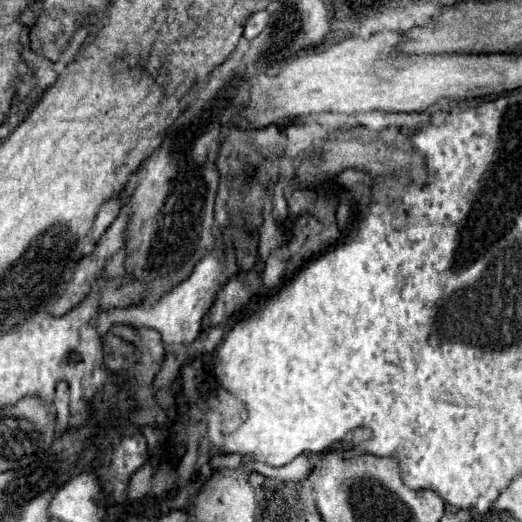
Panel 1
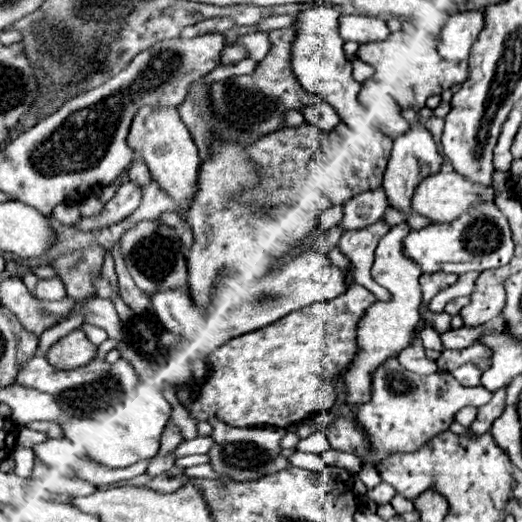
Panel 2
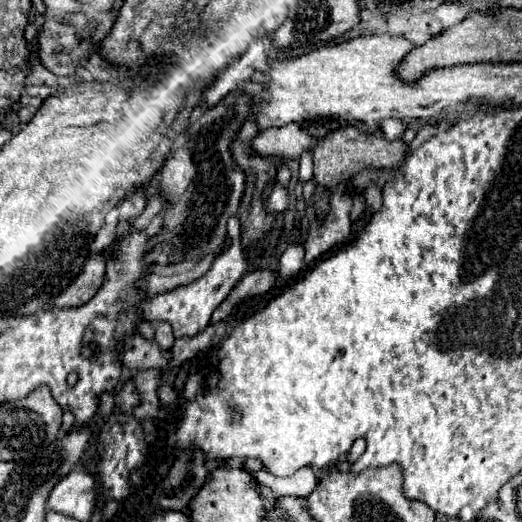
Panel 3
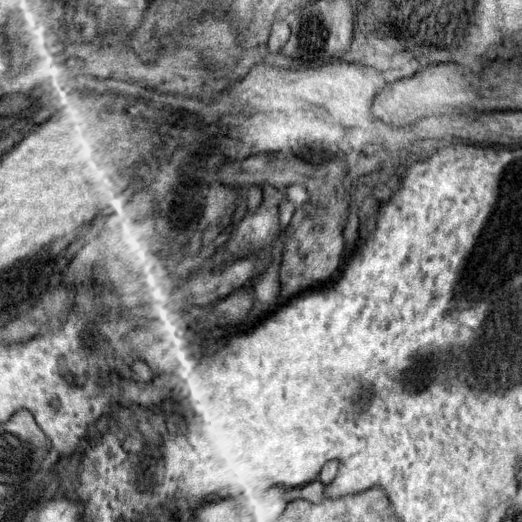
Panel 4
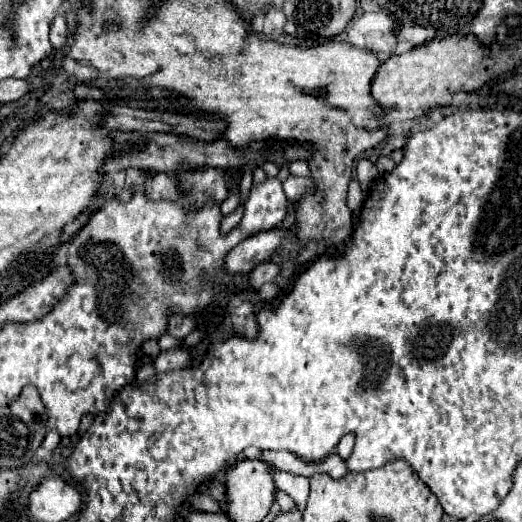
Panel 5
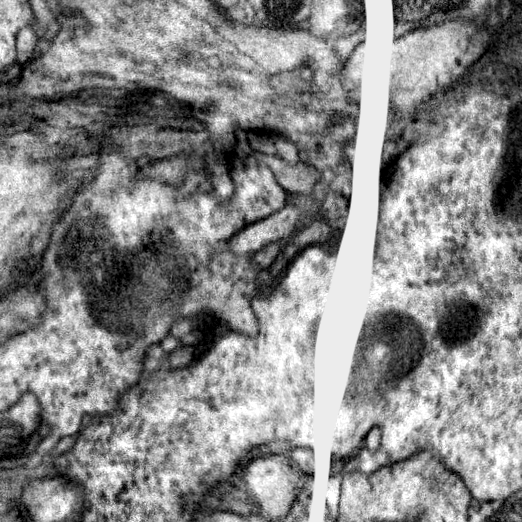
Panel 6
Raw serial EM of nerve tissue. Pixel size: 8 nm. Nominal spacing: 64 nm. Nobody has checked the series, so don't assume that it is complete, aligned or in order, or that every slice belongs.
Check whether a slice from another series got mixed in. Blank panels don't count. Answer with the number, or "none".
2

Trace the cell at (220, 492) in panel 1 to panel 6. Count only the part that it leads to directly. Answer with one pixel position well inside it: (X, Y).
(276, 479)

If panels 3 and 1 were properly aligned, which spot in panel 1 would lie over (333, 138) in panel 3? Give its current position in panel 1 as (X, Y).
(314, 139)

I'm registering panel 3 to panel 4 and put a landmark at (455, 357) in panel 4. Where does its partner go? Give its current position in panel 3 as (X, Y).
(478, 317)

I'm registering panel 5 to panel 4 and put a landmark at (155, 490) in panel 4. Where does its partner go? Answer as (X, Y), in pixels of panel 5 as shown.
(172, 457)

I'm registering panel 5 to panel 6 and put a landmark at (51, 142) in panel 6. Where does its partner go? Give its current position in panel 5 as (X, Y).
(75, 141)

